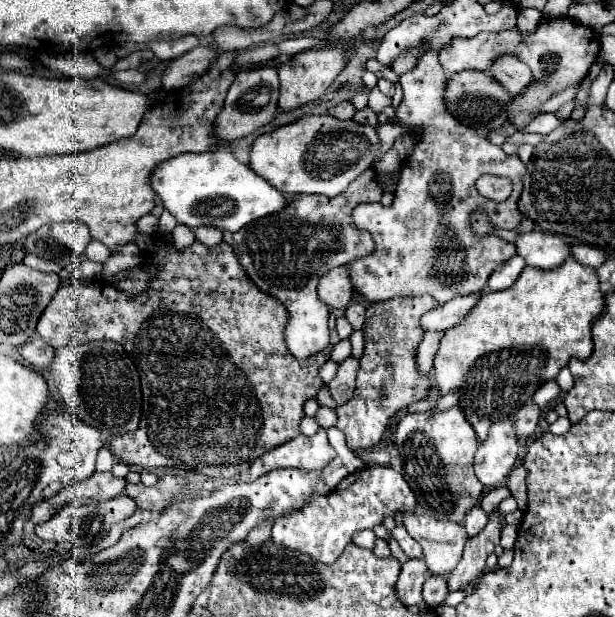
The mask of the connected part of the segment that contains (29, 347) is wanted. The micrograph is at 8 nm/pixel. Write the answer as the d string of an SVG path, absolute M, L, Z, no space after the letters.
M34 337L20 349L20 355L26 363L32 363L32 369L42 371L50 367L52 357L54 357L54 347L50 347L42 337Z

